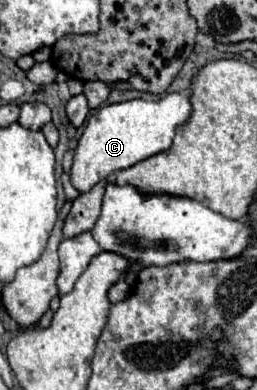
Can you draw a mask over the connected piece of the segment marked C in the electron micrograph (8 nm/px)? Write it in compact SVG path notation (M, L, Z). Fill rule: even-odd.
M172 92L158 102L148 100L128 100L120 104L102 106L90 116L86 128L76 144L74 162L70 168L72 186L84 194L100 180L108 180L122 168L130 168L140 160L146 160L166 148L170 148L174 132L190 116L190 96L182 92Z

